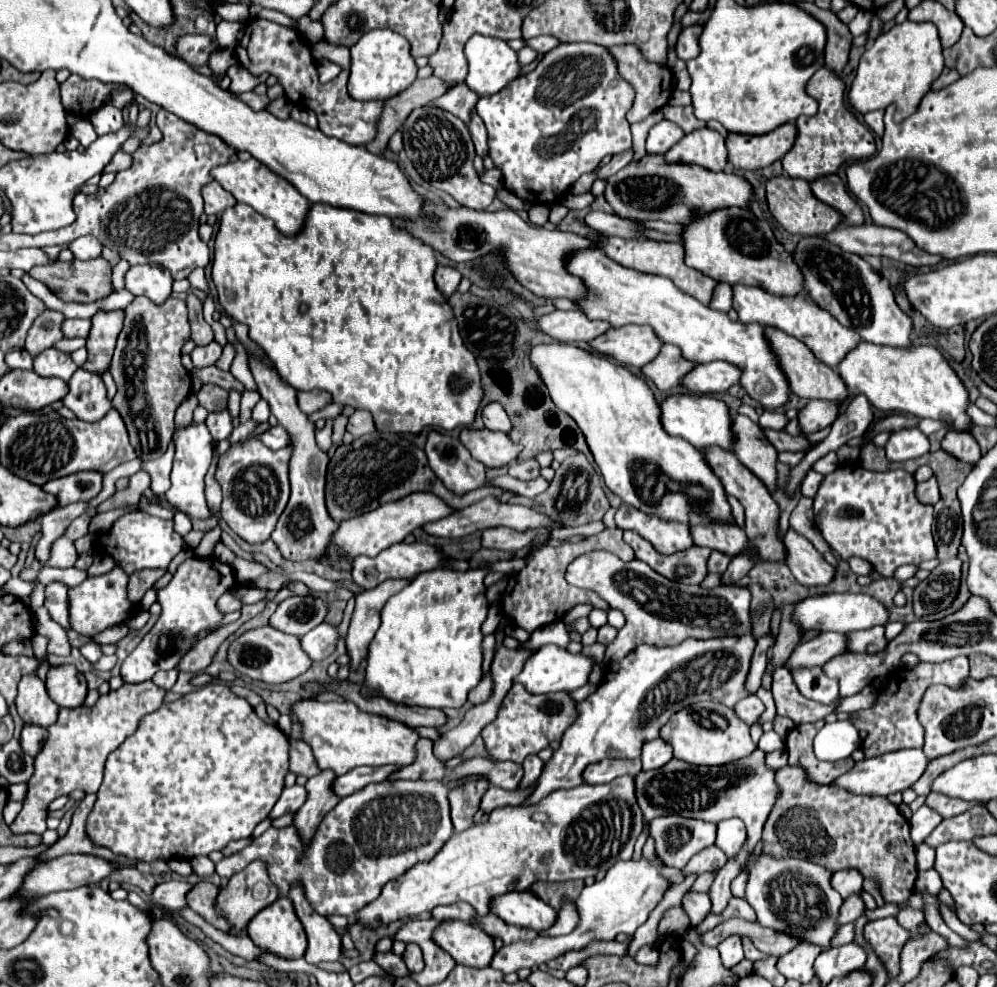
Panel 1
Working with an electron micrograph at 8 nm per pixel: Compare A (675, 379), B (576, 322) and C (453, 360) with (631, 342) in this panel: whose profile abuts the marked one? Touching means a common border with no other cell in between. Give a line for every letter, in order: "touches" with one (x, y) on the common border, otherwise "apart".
A: touches (654, 358)
B: touches (599, 336)
C: apart

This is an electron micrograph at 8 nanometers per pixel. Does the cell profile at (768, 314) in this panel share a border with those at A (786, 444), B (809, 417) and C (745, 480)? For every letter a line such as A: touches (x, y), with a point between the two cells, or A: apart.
A: apart
B: apart
C: apart

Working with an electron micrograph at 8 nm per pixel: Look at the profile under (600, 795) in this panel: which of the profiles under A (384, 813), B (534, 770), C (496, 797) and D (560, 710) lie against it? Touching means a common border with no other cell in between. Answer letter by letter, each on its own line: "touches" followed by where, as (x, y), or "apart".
A: touches (402, 874)
B: apart
C: touches (504, 806)
D: apart

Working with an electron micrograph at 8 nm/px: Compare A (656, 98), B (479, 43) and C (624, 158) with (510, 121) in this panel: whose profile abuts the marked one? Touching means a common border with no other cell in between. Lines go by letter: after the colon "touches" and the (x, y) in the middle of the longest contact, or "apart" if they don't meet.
A: touches (623, 80)
B: touches (501, 89)
C: touches (622, 150)

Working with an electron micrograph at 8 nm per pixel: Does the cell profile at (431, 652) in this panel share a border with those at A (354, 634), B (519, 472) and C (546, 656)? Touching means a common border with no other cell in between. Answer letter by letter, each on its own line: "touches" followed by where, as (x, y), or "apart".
A: touches (380, 620)
B: apart
C: apart

